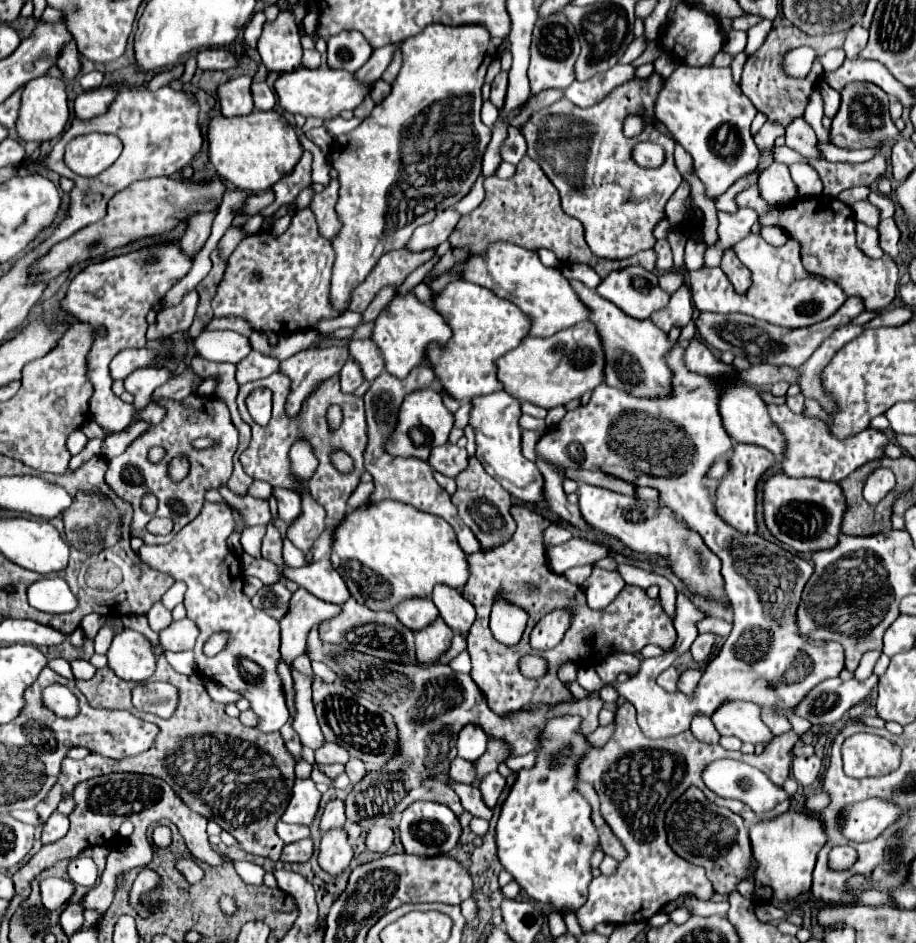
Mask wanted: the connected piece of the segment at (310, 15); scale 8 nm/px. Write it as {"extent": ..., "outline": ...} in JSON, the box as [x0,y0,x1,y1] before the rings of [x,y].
{"extent":[303,10,319,36],"outline":[[[310,10],[303,19],[303,28],[306,33],[315,36],[316,29],[318,28],[318,17],[319,13]]]}

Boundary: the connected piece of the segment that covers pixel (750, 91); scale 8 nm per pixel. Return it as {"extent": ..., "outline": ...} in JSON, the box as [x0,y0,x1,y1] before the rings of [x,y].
{"extent":[740,25,844,125],"outline":[[[778,25],[770,31],[766,43],[746,61],[744,65],[744,73],[742,73],[742,83],[740,83],[740,89],[742,93],[758,107],[758,111],[766,113],[768,121],[774,121],[774,123],[780,123],[780,125],[788,125],[794,117],[800,117],[804,115],[804,109],[806,109],[806,103],[808,103],[808,97],[812,93],[812,87],[820,81],[820,75],[824,73],[820,61],[814,63],[812,71],[808,73],[808,77],[804,79],[790,79],[782,73],[780,69],[780,63],[782,63],[782,57],[786,51],[794,49],[794,47],[800,47],[800,45],[808,45],[812,49],[816,49],[818,57],[824,55],[828,49],[840,49],[844,45],[844,33],[832,33],[832,35],[822,35],[822,37],[810,37],[806,35],[804,31],[800,31],[798,27],[794,25]]]}

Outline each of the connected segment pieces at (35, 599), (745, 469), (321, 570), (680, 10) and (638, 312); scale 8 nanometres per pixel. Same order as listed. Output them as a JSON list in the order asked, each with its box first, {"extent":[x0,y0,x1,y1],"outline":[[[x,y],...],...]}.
[{"extent":[28,577,78,614],"outline":[[[60,577],[36,581],[28,589],[28,601],[32,607],[52,614],[58,614],[59,610],[73,610],[78,607],[76,595]]]},{"extent":[714,445,776,533],"outline":[[[734,445],[734,453],[730,459],[730,471],[728,471],[728,475],[724,475],[724,479],[716,491],[716,497],[714,497],[716,511],[728,525],[732,525],[744,533],[758,531],[758,525],[756,525],[756,485],[758,485],[760,477],[774,463],[776,463],[776,457],[770,451],[764,451],[764,447]]]},{"extent":[282,559,350,605],"outline":[[[330,559],[310,563],[310,565],[302,567],[302,569],[292,569],[292,567],[284,565],[282,575],[286,579],[294,581],[298,587],[304,587],[312,595],[316,595],[318,599],[328,601],[328,603],[342,605],[350,597],[344,579],[332,567]]]},{"extent":[662,3,724,67],"outline":[[[680,3],[676,7],[674,19],[670,21],[666,33],[662,35],[662,45],[664,51],[676,55],[682,63],[692,65],[692,67],[710,67],[714,55],[722,49],[724,45],[724,35],[720,29],[720,23],[714,15],[708,15],[706,11],[700,11],[688,3]]]},{"extent":[596,267,670,319],"outline":[[[642,267],[612,271],[596,287],[596,293],[636,319],[648,319],[654,311],[664,309],[670,301],[670,295],[658,285],[658,275]]]}]

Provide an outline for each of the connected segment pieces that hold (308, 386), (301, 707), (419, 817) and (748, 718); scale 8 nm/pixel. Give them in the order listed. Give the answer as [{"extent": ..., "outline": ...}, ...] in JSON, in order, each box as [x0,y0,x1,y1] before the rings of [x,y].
[{"extent":[280,347,348,415],"outline":[[[348,347],[306,349],[282,361],[280,371],[292,379],[292,391],[288,395],[288,415],[296,415],[308,393],[326,377],[336,375],[348,361]]]},{"extent":[292,669,324,751],"outline":[[[292,669],[292,675],[296,677],[296,723],[294,723],[294,729],[300,735],[302,745],[316,751],[324,745],[324,735],[322,735],[318,719],[314,715],[312,691],[310,691],[312,683],[310,683],[310,677],[298,673],[296,669]]]},{"extent":[400,803,462,857],"outline":[[[412,803],[412,807],[404,811],[402,823],[400,823],[400,839],[402,839],[404,851],[414,855],[424,855],[424,857],[452,851],[460,839],[460,833],[462,833],[462,827],[456,815],[446,805],[440,805],[440,803]]]},{"extent":[712,701,772,743],"outline":[[[724,701],[714,713],[712,723],[720,735],[734,735],[740,741],[764,743],[772,739],[770,729],[760,717],[760,707],[748,701]]]}]

